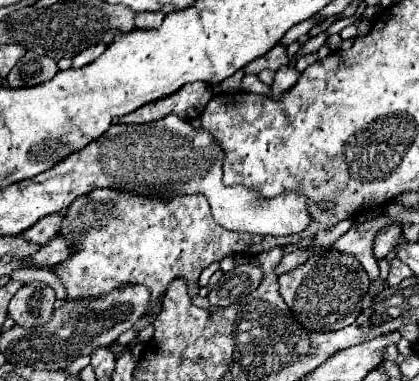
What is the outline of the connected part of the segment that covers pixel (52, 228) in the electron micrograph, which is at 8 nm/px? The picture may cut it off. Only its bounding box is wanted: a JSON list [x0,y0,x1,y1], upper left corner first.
[23,214,63,244]

